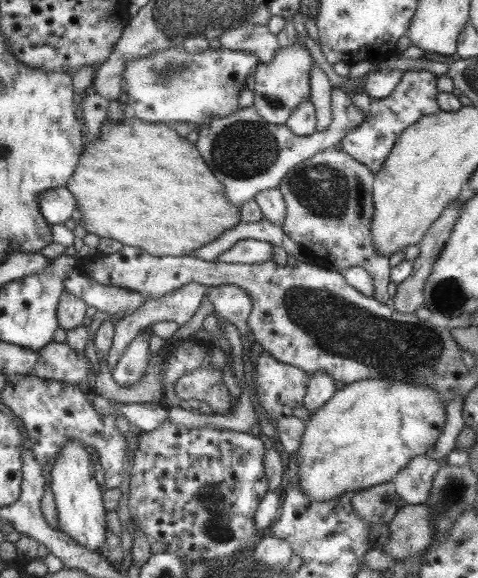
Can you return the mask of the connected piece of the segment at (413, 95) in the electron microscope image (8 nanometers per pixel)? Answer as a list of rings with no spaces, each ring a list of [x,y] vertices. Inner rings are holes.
[[[406,70],[403,71],[403,75],[395,86],[394,91],[386,98],[372,99],[365,93],[354,93],[353,91],[346,94],[356,108],[362,109],[365,119],[362,124],[359,124],[346,136],[343,136],[337,147],[342,151],[347,151],[352,158],[364,163],[364,166],[367,166],[375,174],[388,156],[394,141],[407,126],[410,126],[410,124],[423,116],[439,111],[436,102],[436,77],[425,70]]]

